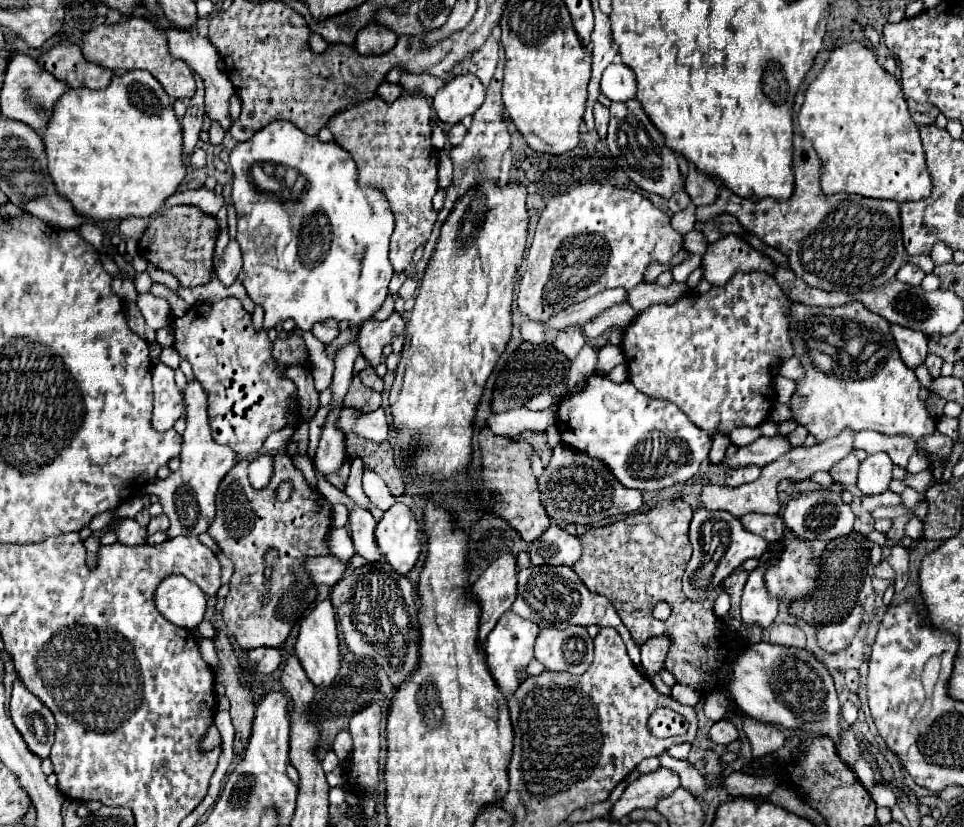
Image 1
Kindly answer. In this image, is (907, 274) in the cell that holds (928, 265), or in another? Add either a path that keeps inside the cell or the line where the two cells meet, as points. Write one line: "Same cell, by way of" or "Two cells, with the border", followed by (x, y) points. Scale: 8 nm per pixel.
Two cells, with the border (906, 261), (916, 264), (918, 267), (920, 267), (920, 269), (922, 269), (922, 271), (924, 271), (924, 273), (927, 274)

